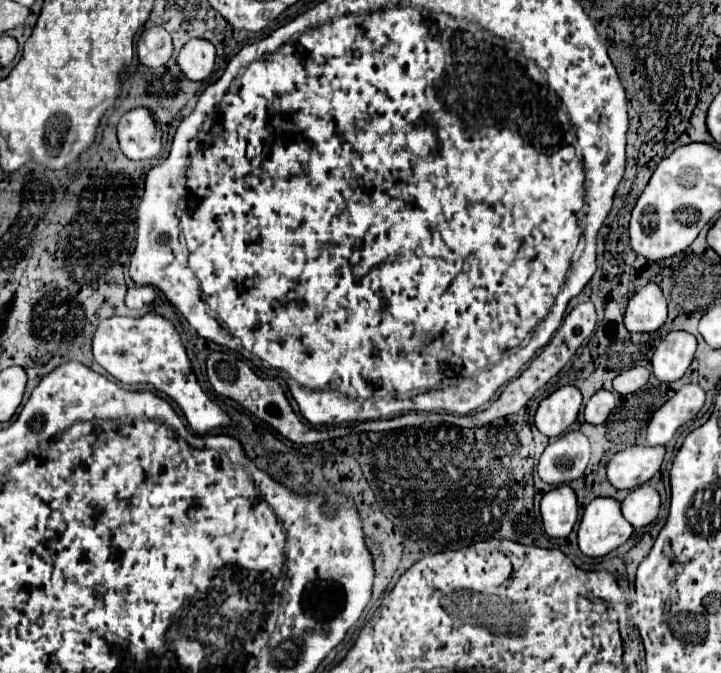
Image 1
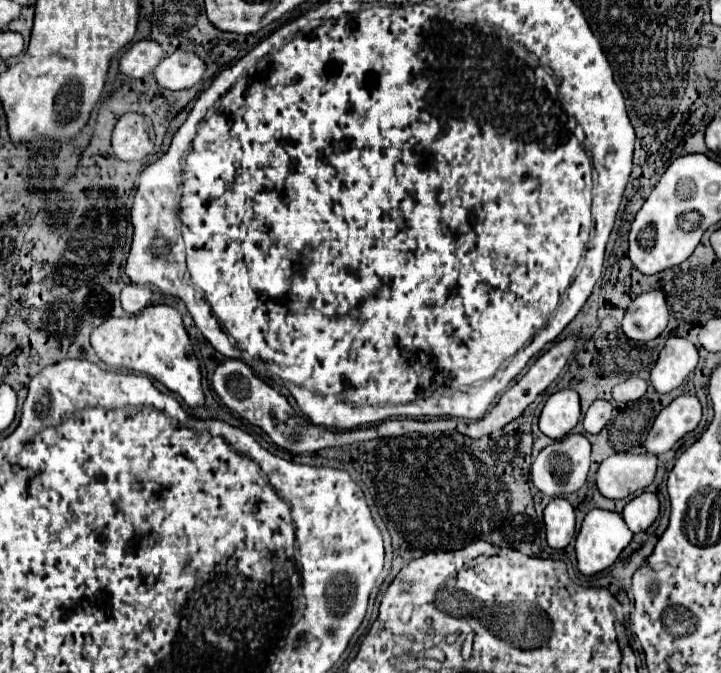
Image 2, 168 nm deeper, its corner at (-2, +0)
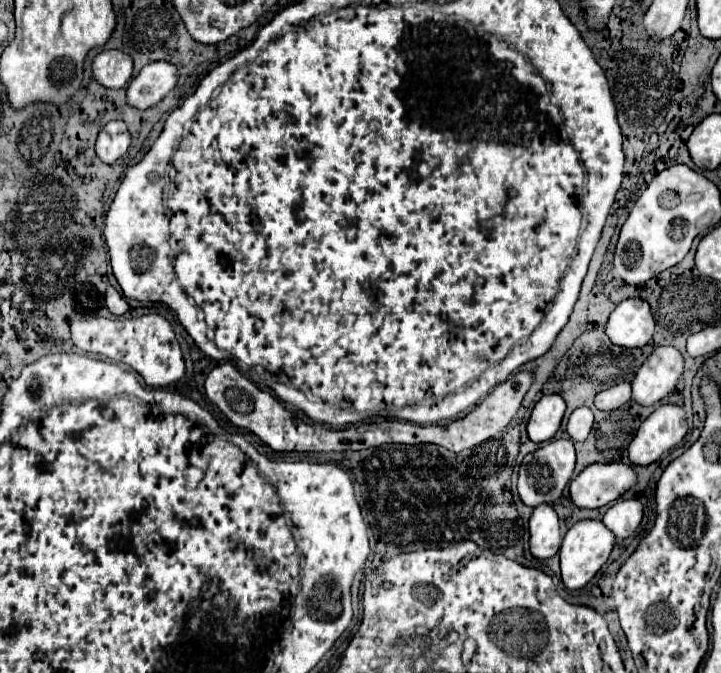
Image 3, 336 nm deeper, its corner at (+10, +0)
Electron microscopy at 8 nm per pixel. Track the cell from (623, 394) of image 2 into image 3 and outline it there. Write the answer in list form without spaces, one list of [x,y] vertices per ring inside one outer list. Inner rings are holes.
[[[618,383],[606,391],[600,391],[594,397],[596,409],[602,409],[602,411],[614,411],[628,401],[630,401],[630,383]]]

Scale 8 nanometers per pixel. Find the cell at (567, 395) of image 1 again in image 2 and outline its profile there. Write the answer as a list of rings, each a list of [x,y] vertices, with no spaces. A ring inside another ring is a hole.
[[[562,389],[546,401],[540,413],[540,431],[550,439],[562,439],[580,419],[580,397],[574,389]]]

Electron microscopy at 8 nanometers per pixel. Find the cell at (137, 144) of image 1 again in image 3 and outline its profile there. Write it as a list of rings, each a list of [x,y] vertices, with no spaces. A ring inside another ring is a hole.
[[[110,121],[98,133],[96,155],[104,163],[114,163],[128,153],[130,143],[132,143],[132,139],[130,139],[130,133],[128,133],[128,127],[124,125],[124,121]]]

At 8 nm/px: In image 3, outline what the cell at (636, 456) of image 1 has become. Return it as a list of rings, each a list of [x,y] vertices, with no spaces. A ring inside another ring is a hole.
[[[594,463],[570,481],[570,499],[580,509],[598,509],[622,497],[634,483],[632,465]]]

